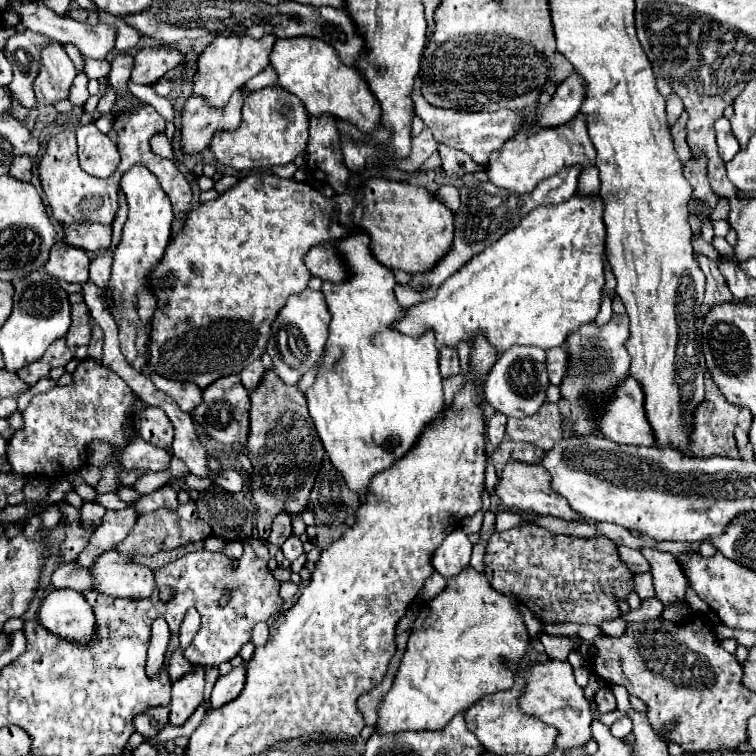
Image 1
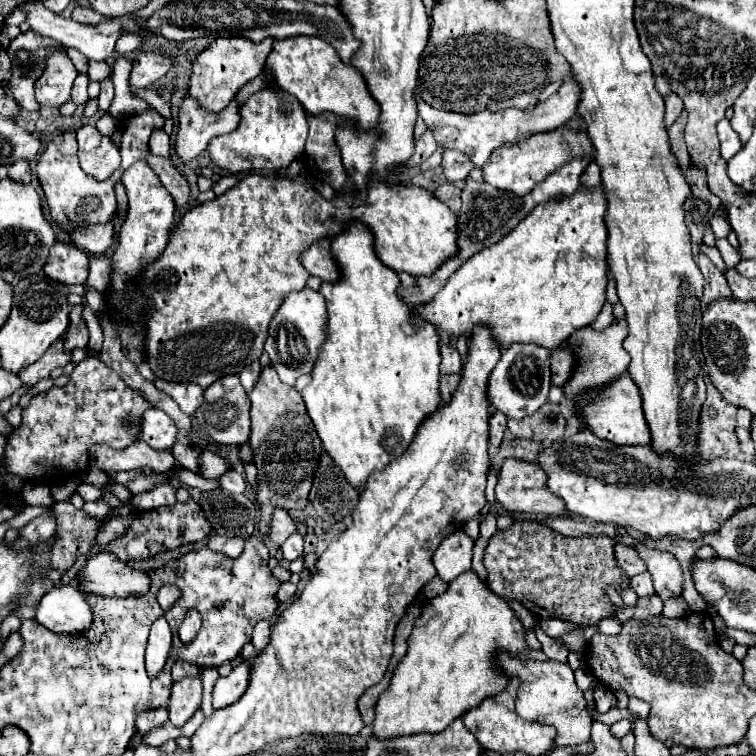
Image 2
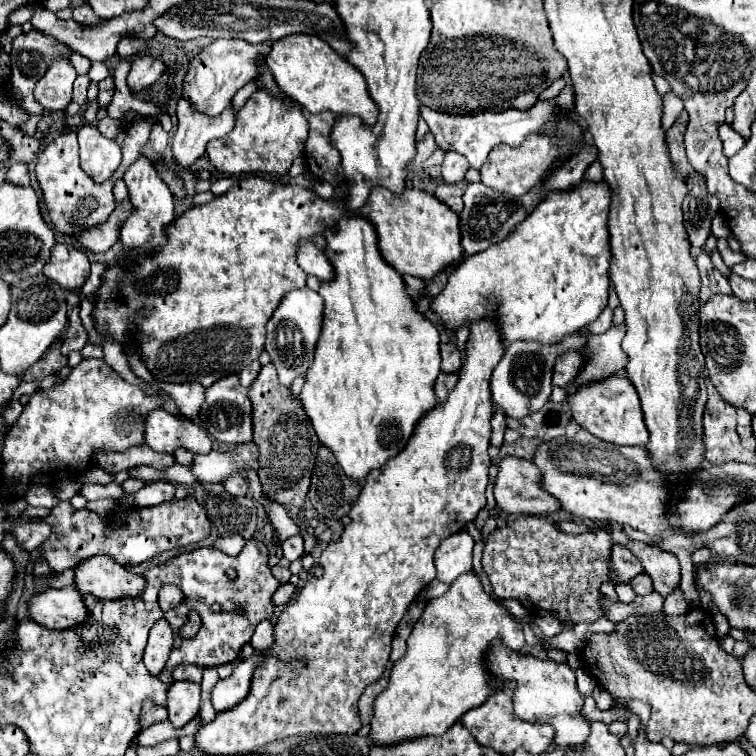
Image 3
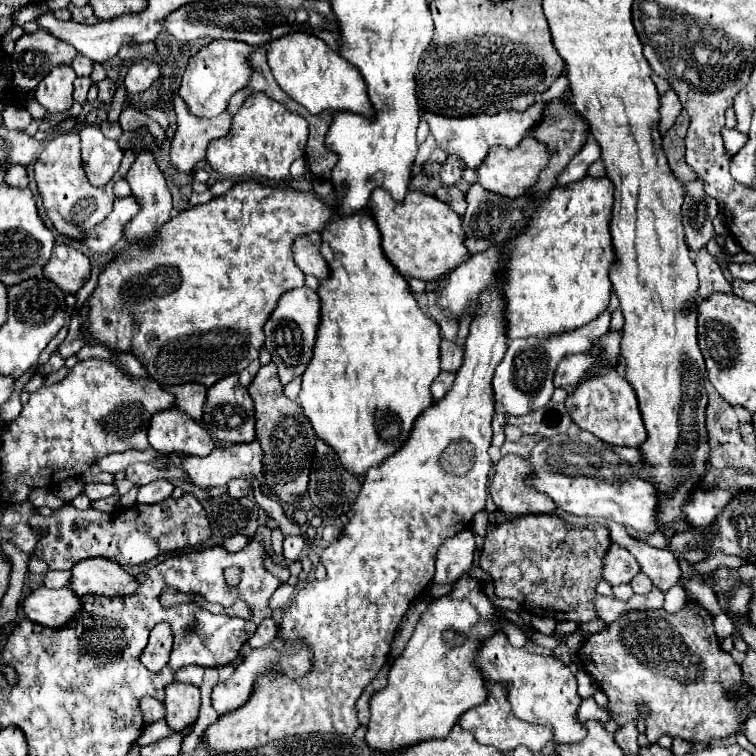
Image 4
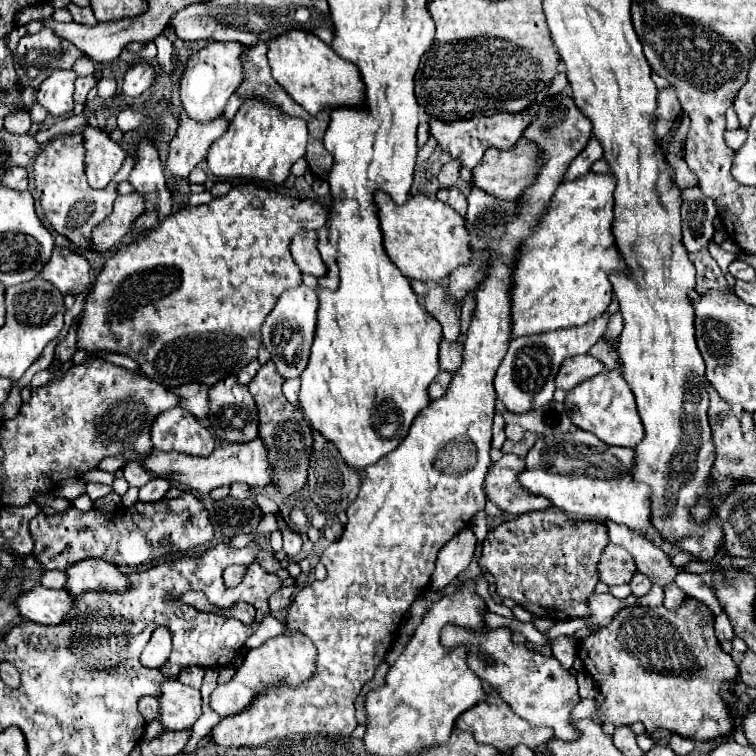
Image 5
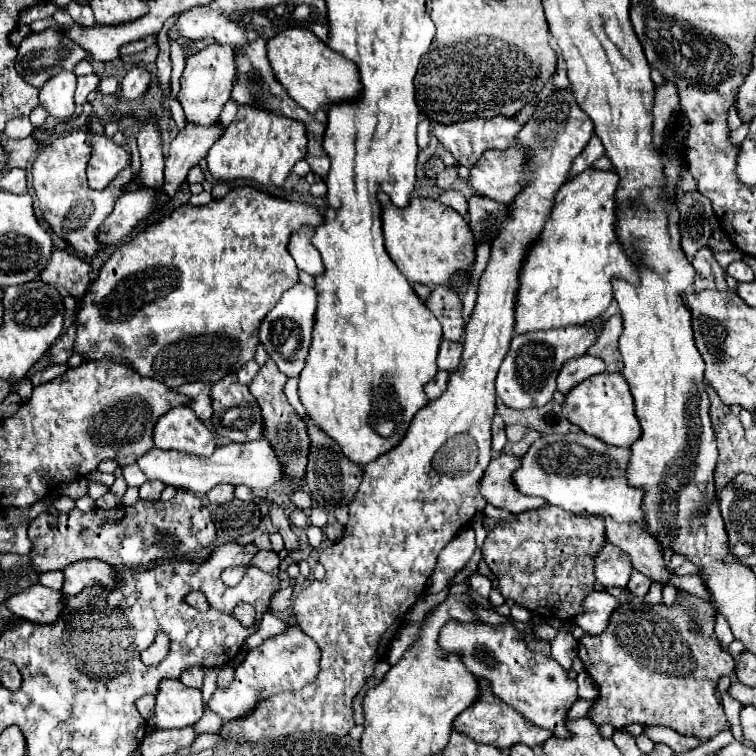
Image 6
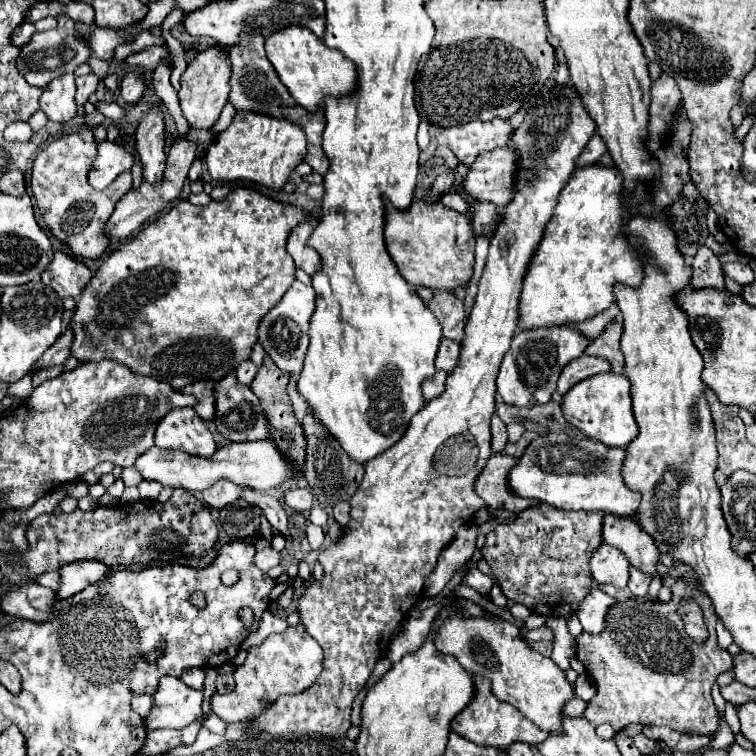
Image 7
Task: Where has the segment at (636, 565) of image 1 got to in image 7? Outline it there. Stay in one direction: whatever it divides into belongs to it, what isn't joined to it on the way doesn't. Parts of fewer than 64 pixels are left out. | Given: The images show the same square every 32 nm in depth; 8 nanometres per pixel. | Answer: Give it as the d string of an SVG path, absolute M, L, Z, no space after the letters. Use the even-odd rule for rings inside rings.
M600 544L590 558L590 570L596 582L610 582L618 590L626 588L628 568L630 564L626 556L608 544Z

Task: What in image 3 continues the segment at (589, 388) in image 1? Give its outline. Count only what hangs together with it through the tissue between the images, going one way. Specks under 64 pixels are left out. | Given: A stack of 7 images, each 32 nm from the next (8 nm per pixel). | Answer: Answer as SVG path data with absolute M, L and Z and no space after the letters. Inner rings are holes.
M624 324L612 326L608 332L600 336L588 336L586 358L590 360L584 372L576 378L576 386L592 380L602 380L604 376L616 374L626 366L626 356L620 348L624 338Z

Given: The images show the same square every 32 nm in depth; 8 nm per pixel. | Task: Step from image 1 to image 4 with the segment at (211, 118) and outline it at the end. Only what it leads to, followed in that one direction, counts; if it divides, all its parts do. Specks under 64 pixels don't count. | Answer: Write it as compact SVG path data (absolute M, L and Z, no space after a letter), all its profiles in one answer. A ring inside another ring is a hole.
M174 92L172 102L178 116L178 128L170 142L170 164L180 174L188 176L194 166L206 158L208 144L228 132L232 120L228 112L212 120L196 120L188 114L177 92Z

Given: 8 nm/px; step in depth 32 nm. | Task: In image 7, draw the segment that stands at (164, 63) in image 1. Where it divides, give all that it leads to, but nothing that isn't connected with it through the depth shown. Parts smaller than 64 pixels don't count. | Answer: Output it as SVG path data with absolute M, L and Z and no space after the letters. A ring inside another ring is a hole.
M136 72L126 74L126 78L120 84L120 94L122 94L126 104L138 104L142 94L144 94L144 78L142 78L142 74L136 74Z

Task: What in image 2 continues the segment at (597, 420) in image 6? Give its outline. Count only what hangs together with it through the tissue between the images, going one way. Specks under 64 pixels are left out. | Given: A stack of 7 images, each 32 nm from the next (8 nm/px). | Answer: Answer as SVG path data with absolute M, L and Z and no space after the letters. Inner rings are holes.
M628 374L618 376L604 388L590 388L588 392L580 392L574 398L574 412L578 414L578 420L598 438L608 440L612 444L620 446L648 446L650 444L650 430L642 414L642 400L636 384L632 384L632 378Z

